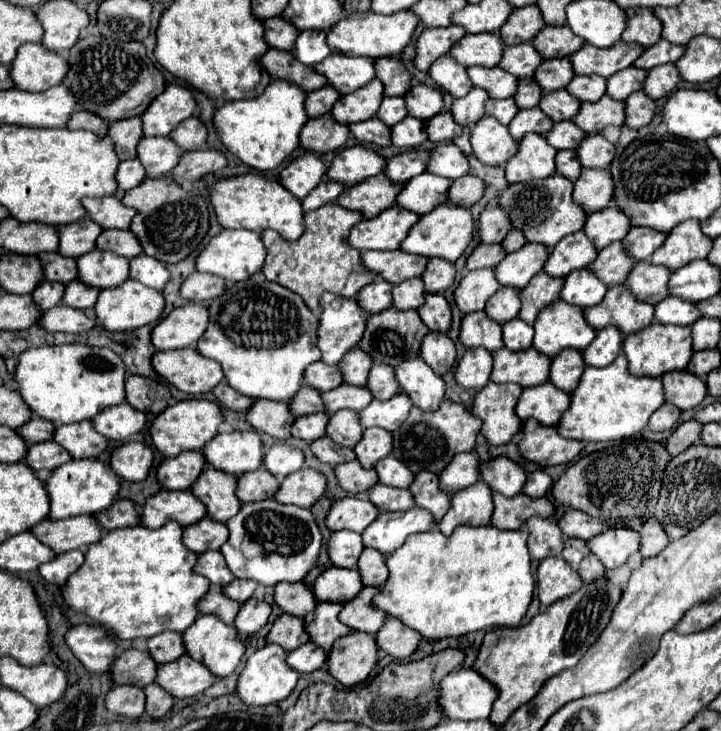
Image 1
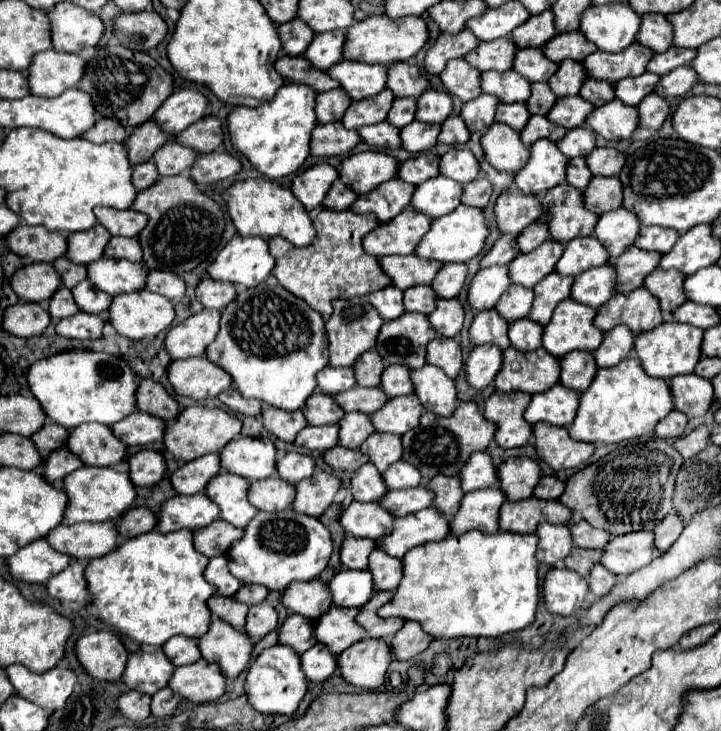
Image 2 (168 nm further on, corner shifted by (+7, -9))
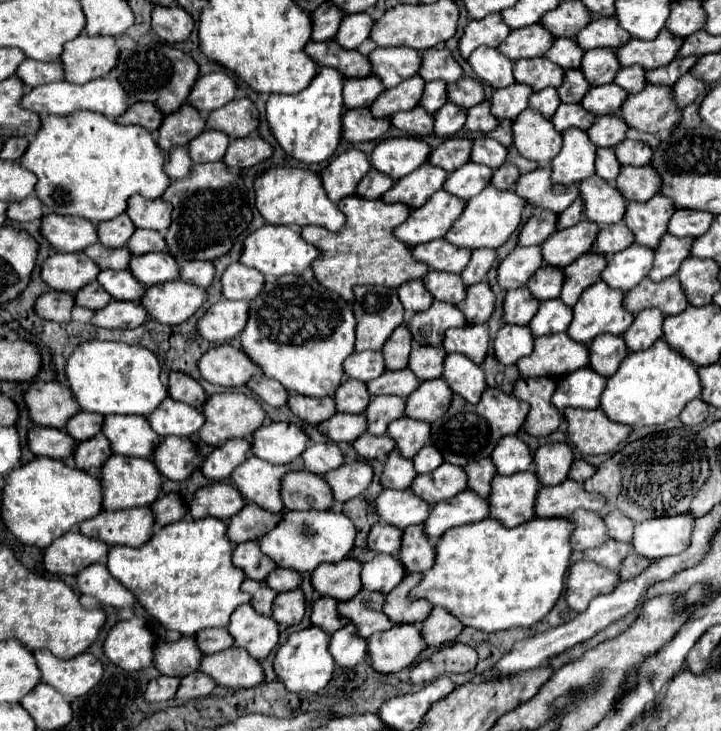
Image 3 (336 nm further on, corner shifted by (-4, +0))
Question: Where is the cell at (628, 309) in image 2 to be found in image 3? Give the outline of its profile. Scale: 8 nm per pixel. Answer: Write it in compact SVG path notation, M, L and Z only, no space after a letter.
M676 275L660 283L654 283L644 277L634 289L624 295L624 309L632 315L650 307L660 309L664 315L678 315L686 309L686 305L688 301L680 289L680 281Z

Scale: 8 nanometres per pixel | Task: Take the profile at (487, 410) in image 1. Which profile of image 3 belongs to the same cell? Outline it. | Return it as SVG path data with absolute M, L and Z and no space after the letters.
M534 377L534 379L518 379L514 383L512 395L530 405L524 431L532 437L544 437L558 429L562 423L560 411L550 403L550 393L556 389L552 377Z

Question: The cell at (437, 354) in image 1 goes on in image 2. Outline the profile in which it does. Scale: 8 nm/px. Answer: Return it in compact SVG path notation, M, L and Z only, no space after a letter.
M437 336L427 346L427 362L443 368L449 378L455 378L463 368L463 354L459 342L455 338Z

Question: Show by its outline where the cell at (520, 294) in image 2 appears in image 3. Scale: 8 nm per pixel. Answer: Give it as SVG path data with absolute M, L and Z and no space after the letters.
M542 265L530 277L530 281L526 283L526 287L532 293L532 297L536 297L538 301L548 301L548 299L556 299L560 295L560 285L562 283L564 283L562 269Z

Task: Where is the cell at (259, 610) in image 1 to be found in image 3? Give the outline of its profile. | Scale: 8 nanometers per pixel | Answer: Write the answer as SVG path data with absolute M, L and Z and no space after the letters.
M300 589L278 593L272 605L272 619L278 625L296 625L304 617L304 609L306 609L306 603Z

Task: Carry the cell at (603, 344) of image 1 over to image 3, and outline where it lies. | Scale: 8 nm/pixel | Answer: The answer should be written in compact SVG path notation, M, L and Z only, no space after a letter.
M644 309L638 315L634 315L632 325L622 335L628 351L648 349L656 339L660 339L662 321L664 321L664 315L658 309Z

